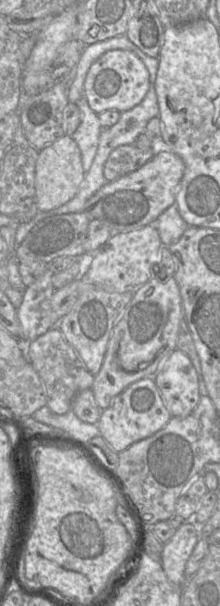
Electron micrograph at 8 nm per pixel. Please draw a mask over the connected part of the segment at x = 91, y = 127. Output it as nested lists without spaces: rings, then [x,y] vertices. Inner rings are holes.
[[[83,94],[76,102],[80,113],[81,122],[71,137],[77,143],[82,158],[82,165],[87,172],[94,160],[97,152],[99,136],[102,130],[99,117],[89,106],[85,95]]]

